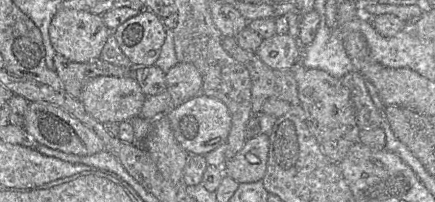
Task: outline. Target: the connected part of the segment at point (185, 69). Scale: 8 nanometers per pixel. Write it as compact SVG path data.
M178 63L166 73L166 91L171 95L174 107L178 107L201 92L202 77L191 63Z

